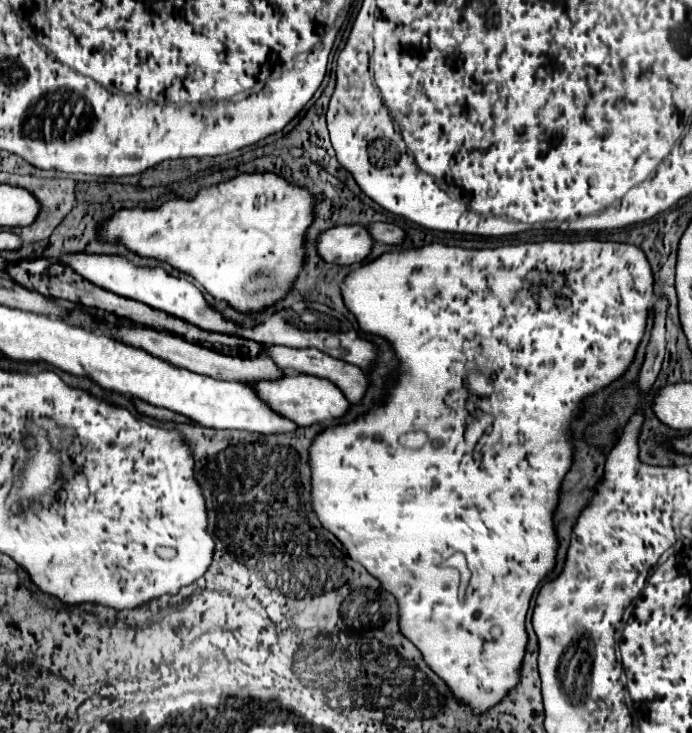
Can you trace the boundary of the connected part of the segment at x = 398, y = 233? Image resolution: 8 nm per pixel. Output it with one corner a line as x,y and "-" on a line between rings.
372,222
368,226
368,232
370,232
372,240
384,242
384,244
400,244
402,236
404,236
404,230
390,222

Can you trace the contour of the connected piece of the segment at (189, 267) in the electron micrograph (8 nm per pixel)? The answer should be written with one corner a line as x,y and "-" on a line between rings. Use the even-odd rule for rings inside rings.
242,174
242,176
236,176
228,182
222,182
218,186
210,186
210,188
204,188
198,192
198,196
194,200
170,200
166,204
162,204
160,208
156,210
142,210
142,208
132,208
132,210
120,210
116,212
108,222
102,224
100,228
100,240
110,240
110,242
124,242
132,252
136,252
138,256
142,258
158,258
158,260
164,260
168,262
170,266
186,272
186,274
192,274
196,278
196,282
200,282
204,286
204,290
208,294
212,294
214,298
218,300
226,300
228,304
232,304
234,308
238,308
240,312
252,312
252,310
260,310
264,306
268,306
270,302
274,302
276,298
280,298
286,290
288,290
288,284
294,282
296,274
298,274
298,268
302,264
302,256
304,256
304,248
302,248
302,242
304,242
304,230
306,226
312,222
312,208
314,208
314,198
308,190
304,188
298,188
298,186
292,186
288,184
286,180
278,178
276,174

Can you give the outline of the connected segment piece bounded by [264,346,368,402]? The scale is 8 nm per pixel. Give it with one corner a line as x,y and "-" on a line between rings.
266,346
264,356
276,360
276,366
280,370
284,370
284,374
310,374
310,376
318,376
318,378
326,378
326,380
334,382
350,402
360,402
360,398
368,386
368,378
358,366
352,366
338,358
332,358
316,348
296,350
296,348
288,348
288,346

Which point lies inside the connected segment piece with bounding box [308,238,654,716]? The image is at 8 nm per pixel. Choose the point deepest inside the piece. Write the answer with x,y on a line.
392,508

